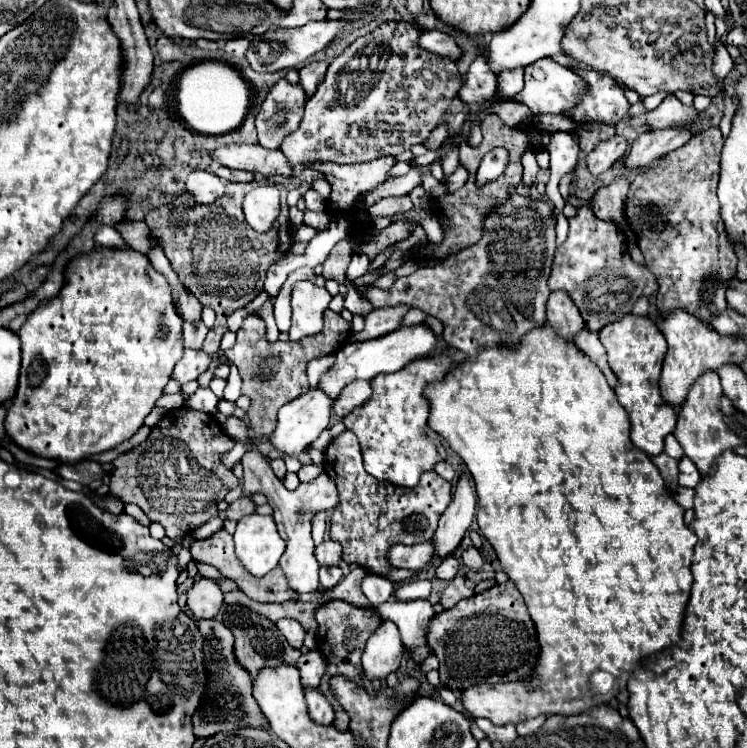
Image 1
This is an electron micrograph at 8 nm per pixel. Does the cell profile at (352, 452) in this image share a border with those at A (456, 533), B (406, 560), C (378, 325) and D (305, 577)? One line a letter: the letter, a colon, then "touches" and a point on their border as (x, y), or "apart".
A: touches (444, 511)
B: touches (402, 543)
C: apart
D: touches (336, 488)

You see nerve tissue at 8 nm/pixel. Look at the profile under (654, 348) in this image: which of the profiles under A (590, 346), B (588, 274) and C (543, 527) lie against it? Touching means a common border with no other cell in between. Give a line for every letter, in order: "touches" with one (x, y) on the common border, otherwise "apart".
A: touches (607, 360)
B: touches (613, 322)
C: touches (630, 425)

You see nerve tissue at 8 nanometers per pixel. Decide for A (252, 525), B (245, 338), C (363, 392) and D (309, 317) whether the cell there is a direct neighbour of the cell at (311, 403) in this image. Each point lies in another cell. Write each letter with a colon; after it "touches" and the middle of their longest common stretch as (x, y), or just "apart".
A: apart
B: touches (279, 410)
C: touches (331, 407)
D: apart

